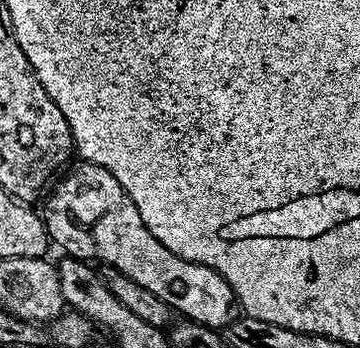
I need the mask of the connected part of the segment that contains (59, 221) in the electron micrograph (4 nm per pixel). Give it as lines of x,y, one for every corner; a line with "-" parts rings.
79,163
68,177
62,177
54,182
53,188
46,194
47,206
41,209
41,216
43,224
47,226
48,238
54,244
56,241
64,249
62,252
66,256
88,263
100,261
100,266
129,275
133,283
141,283
145,291
153,291
153,295
157,295
157,299
165,302
176,314
182,315
186,320
196,321
198,325
223,331
240,316
241,306
231,284
208,265
193,263
162,245
151,234
149,227
145,227
139,208
133,203
133,199
129,199
121,183
117,183
117,179
113,179
113,175
105,171
105,167

